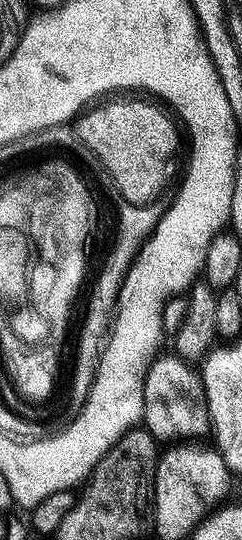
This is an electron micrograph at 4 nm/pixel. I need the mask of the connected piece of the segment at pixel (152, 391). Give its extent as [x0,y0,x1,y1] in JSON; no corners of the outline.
[143,352,210,443]

